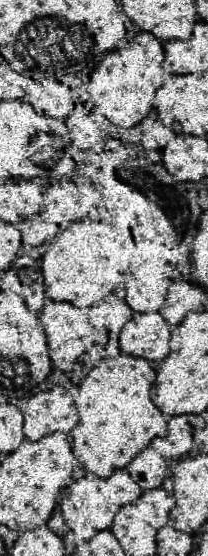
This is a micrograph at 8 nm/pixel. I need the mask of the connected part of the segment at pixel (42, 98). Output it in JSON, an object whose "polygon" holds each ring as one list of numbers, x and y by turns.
{"polygon":[[56,79,32,81,26,91,32,107,40,115,50,115,56,119,66,119,68,113,76,109,70,91]]}

